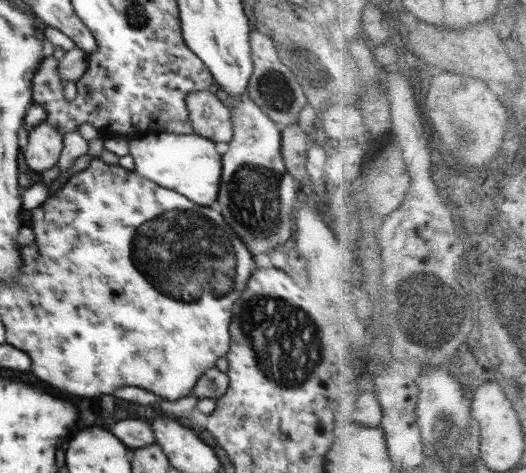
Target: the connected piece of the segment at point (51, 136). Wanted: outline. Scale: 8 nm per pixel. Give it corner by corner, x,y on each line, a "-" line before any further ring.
47,121
40,122
28,132
28,145
23,150
26,164
35,174
43,174
58,164
64,147
64,135

